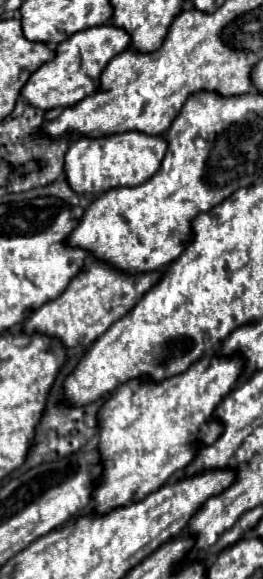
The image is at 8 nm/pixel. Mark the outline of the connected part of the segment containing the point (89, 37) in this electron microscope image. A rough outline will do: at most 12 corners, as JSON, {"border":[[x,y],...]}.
{"border":[[114,24],[58,44],[22,88],[42,110],[70,108],[96,94],[100,74],[130,48]]}

